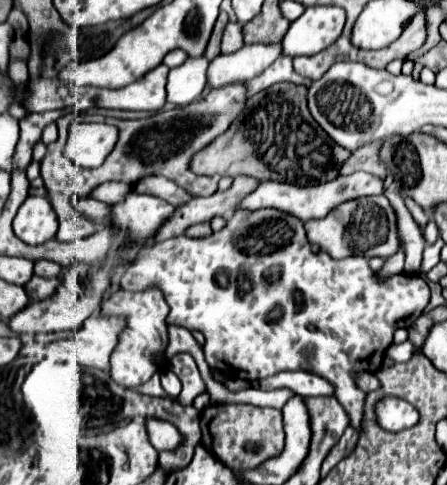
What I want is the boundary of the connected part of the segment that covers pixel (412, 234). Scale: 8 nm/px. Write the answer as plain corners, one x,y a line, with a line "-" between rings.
386,191
384,193
396,213
396,227
398,227
398,239
400,239
400,249
404,251
406,255
406,267
404,271
406,273
412,273
416,275
418,269
420,269
420,261
422,261
422,251
426,247
426,241
424,241
424,231
422,227
412,219
410,211
406,209
402,197
394,191

